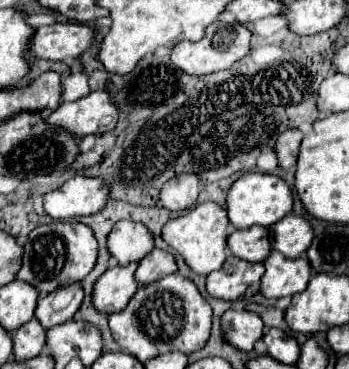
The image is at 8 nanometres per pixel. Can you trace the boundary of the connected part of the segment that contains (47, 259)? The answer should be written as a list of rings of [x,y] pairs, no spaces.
[[[54,222],[38,226],[30,232],[24,246],[24,264],[18,272],[18,280],[32,284],[38,292],[54,292],[72,282],[80,282],[96,264],[98,242],[90,226],[82,222]]]

